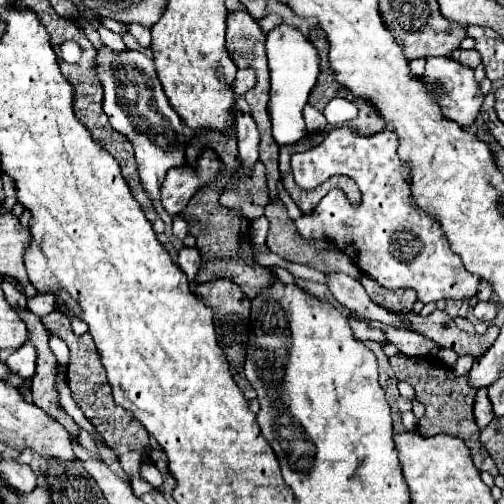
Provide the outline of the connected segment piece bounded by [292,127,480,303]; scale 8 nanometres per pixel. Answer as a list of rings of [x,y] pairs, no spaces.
[[[352,127],[332,129],[318,147],[302,151],[302,153],[294,153],[292,173],[294,173],[298,187],[302,187],[302,189],[314,189],[316,185],[330,179],[330,175],[348,175],[350,179],[354,179],[354,183],[358,185],[358,189],[362,193],[362,203],[358,207],[354,207],[346,201],[346,195],[340,189],[332,189],[320,201],[320,205],[316,207],[316,211],[312,215],[302,215],[300,219],[296,219],[298,231],[306,241],[320,239],[320,241],[334,243],[336,247],[340,247],[344,253],[348,253],[352,257],[356,267],[360,267],[360,269],[368,267],[368,275],[374,277],[380,285],[384,285],[386,289],[392,289],[392,291],[410,287],[418,293],[418,299],[422,303],[430,303],[430,301],[438,301],[438,299],[464,301],[464,299],[476,295],[480,279],[464,269],[460,257],[450,249],[450,243],[444,237],[440,223],[412,201],[410,171],[398,159],[398,135],[394,131],[384,129],[378,135],[364,137],[364,135],[358,135],[356,129],[352,129]]]

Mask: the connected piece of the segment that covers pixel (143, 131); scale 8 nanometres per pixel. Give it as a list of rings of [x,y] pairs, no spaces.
[[[102,47],[98,49],[94,67],[104,89],[102,109],[108,115],[112,129],[122,133],[132,143],[144,189],[152,201],[158,201],[160,199],[158,193],[168,169],[186,165],[184,153],[188,141],[178,113],[170,107],[164,95],[164,89],[156,75],[154,59],[148,59],[142,51],[134,51],[134,49],[116,53],[108,47]]]

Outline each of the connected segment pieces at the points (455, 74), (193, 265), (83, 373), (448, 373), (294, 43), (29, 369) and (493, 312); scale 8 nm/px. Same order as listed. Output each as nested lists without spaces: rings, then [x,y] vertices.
[[[428,57],[426,69],[422,73],[422,81],[428,85],[428,89],[434,89],[438,83],[442,85],[442,93],[438,95],[438,105],[442,107],[442,115],[446,119],[456,121],[462,129],[466,129],[474,123],[474,119],[480,111],[480,105],[484,101],[484,95],[480,93],[480,87],[474,81],[472,69],[462,69],[462,65],[458,65],[458,61],[454,61],[450,57]]]
[[[184,247],[178,251],[178,261],[176,265],[180,267],[180,271],[188,277],[188,281],[194,281],[198,269],[200,269],[200,253],[194,247]]]
[[[52,311],[50,315],[42,317],[42,323],[44,327],[62,337],[70,349],[70,359],[68,359],[68,385],[70,385],[70,391],[72,391],[72,397],[74,401],[80,405],[80,409],[84,411],[86,419],[96,427],[96,431],[102,435],[102,441],[114,449],[116,455],[122,455],[122,453],[128,453],[128,451],[138,451],[138,453],[144,453],[146,447],[148,447],[148,433],[146,429],[132,417],[132,413],[128,413],[126,409],[122,407],[116,407],[112,405],[110,397],[112,397],[112,391],[110,391],[110,383],[108,383],[108,377],[106,377],[106,371],[100,363],[100,355],[96,351],[96,345],[92,341],[90,335],[74,335],[72,333],[72,327],[70,327],[70,321],[58,313],[58,311]]]
[[[394,355],[394,357],[390,357],[390,365],[392,365],[398,381],[410,383],[416,391],[416,399],[426,407],[424,417],[418,421],[418,433],[424,435],[424,437],[432,437],[432,435],[438,435],[438,433],[460,437],[468,445],[476,469],[488,471],[492,477],[496,477],[498,469],[494,465],[494,459],[488,457],[484,445],[480,443],[480,429],[478,429],[478,425],[474,421],[474,413],[472,413],[476,389],[472,389],[468,385],[468,377],[456,377],[452,369],[444,367],[438,361],[426,359],[426,357]]]
[[[280,23],[266,33],[266,53],[270,67],[270,101],[268,113],[272,119],[272,133],[278,145],[292,145],[306,135],[302,109],[308,103],[310,89],[316,85],[320,75],[320,55],[312,41],[292,25]]]
[[[26,341],[22,347],[18,347],[8,359],[6,365],[10,367],[10,371],[18,373],[24,379],[30,379],[36,371],[36,353],[34,353],[34,345],[30,345],[30,341]]]
[[[480,301],[480,303],[472,309],[472,315],[474,315],[478,321],[490,323],[490,321],[498,315],[498,303],[496,303],[496,301]]]

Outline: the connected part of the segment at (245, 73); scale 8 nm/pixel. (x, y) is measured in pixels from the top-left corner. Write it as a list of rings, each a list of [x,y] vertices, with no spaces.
[[[240,69],[238,75],[236,75],[236,81],[234,81],[236,93],[244,95],[244,93],[250,91],[254,85],[256,85],[256,73],[254,73],[254,69]]]

